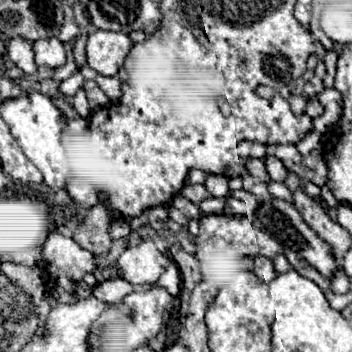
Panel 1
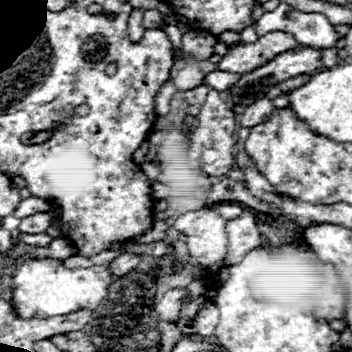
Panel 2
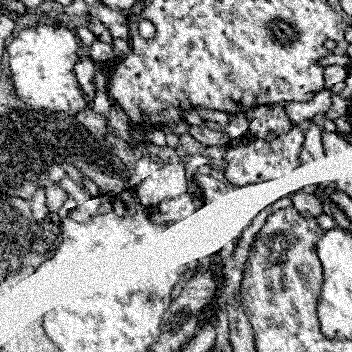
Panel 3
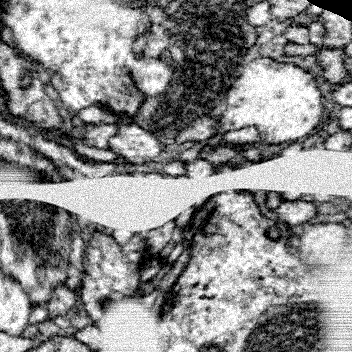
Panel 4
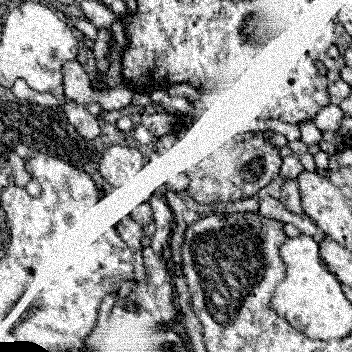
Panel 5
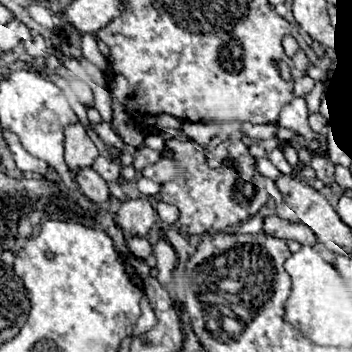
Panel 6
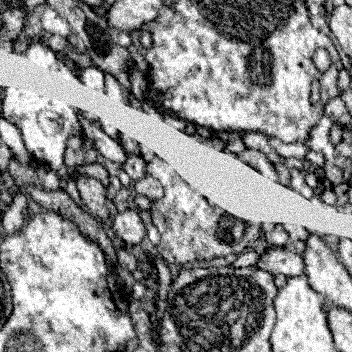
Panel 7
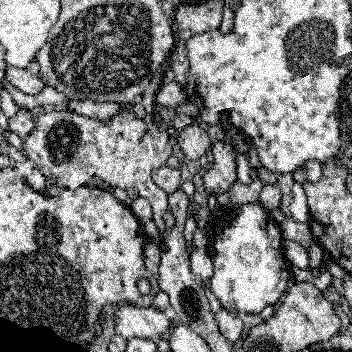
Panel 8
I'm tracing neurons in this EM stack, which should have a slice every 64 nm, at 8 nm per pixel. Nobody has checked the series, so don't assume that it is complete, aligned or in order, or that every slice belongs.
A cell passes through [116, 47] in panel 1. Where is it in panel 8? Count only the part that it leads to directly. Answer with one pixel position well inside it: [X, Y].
[129, 320]

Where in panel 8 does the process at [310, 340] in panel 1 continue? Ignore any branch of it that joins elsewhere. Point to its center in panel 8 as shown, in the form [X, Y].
[26, 4]

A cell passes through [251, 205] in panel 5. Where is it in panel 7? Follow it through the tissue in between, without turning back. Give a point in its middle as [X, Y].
[251, 258]

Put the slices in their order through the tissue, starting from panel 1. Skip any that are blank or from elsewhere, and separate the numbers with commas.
1, 2, 3, 4, 5, 6, 7, 8

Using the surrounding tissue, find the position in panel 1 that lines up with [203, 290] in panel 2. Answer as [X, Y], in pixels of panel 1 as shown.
[90, 277]

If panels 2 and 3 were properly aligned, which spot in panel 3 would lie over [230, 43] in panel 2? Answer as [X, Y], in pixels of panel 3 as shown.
[347, 137]

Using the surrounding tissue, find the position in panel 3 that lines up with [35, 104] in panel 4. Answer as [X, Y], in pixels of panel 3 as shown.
[201, 294]

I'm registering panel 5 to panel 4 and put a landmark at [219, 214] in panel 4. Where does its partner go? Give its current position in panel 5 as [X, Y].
[133, 76]

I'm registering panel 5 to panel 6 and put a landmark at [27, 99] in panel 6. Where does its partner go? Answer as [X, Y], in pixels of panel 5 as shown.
[36, 31]

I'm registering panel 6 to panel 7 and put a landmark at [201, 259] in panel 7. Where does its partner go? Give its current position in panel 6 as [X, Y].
[217, 224]

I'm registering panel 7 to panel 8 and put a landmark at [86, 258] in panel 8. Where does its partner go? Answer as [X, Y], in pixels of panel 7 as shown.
[216, 49]

